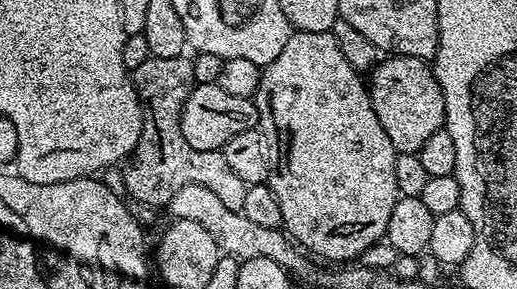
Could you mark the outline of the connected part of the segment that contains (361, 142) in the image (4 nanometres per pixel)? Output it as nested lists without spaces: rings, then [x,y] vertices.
[[[294,31],[279,56],[262,68],[255,104],[269,152],[276,155],[267,184],[279,203],[284,232],[302,250],[318,253],[313,255],[326,257],[326,262],[356,262],[361,253],[384,238],[387,219],[391,219],[399,196],[395,183],[397,148],[379,124],[362,74],[347,63],[332,32]]]

